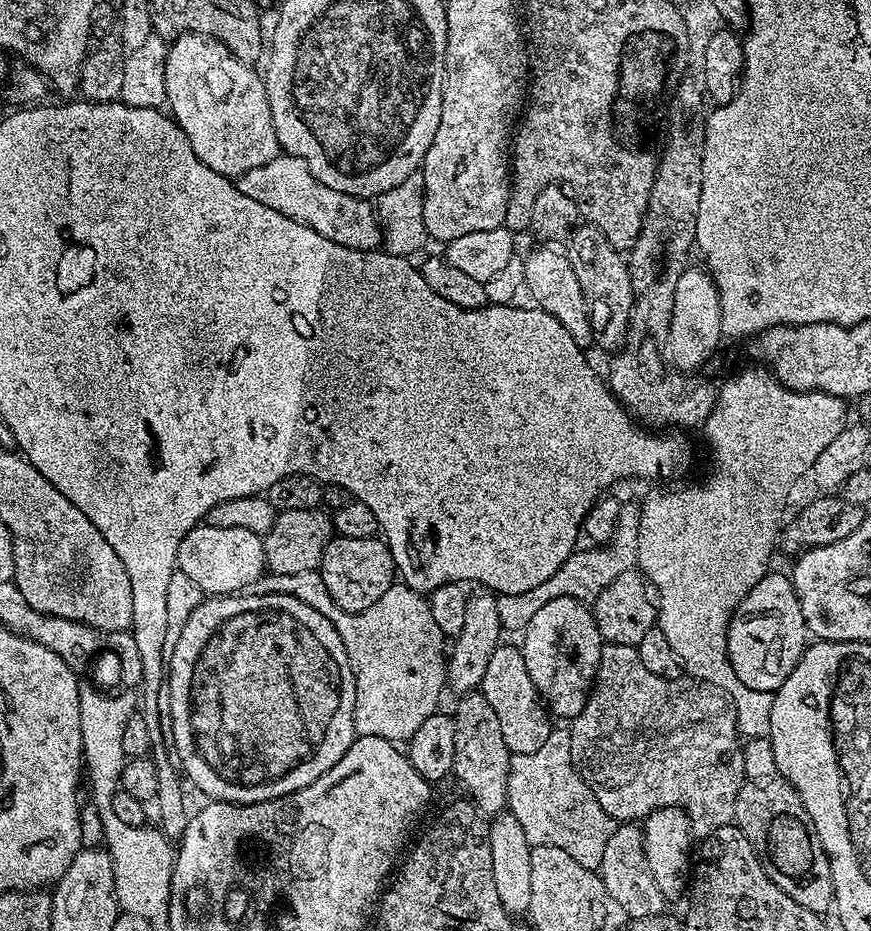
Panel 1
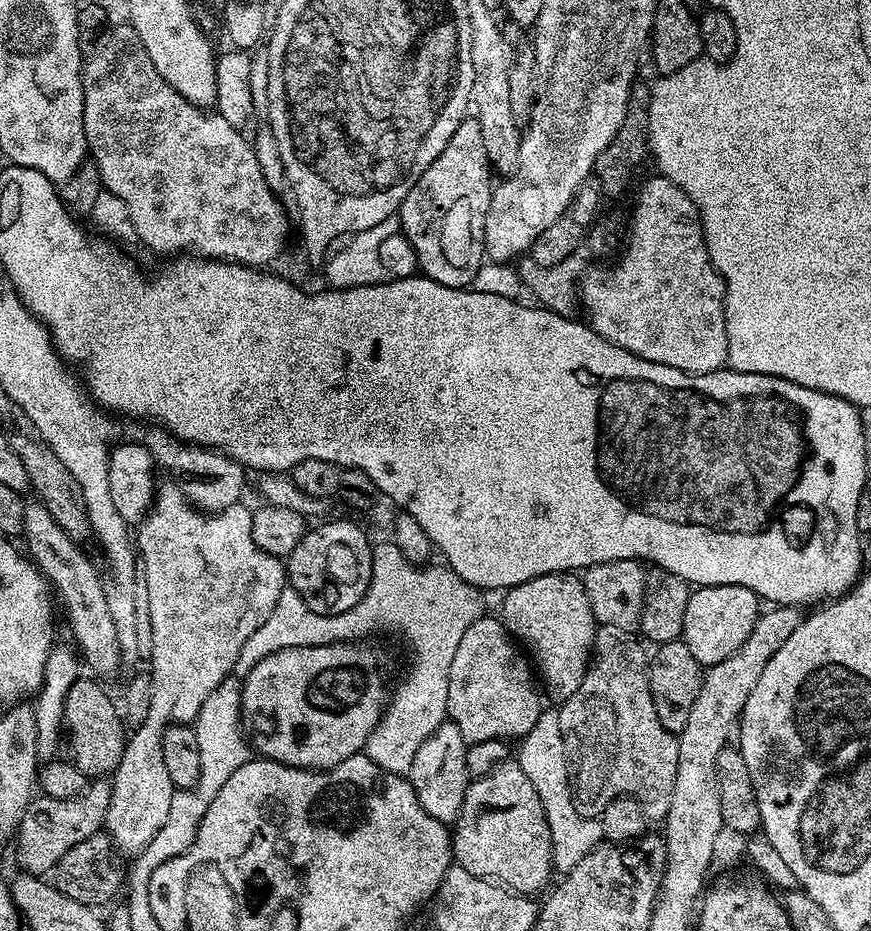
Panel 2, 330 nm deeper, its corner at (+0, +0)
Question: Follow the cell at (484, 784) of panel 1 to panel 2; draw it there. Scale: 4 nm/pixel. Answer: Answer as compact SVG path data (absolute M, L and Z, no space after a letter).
M504 760L497 768L490 770L490 774L477 776L469 783L466 798L462 802L462 810L454 821L452 854L455 863L470 870L470 874L493 881L513 892L543 893L549 887L548 879L554 876L550 826L542 810L542 798L538 798L538 790L534 790L534 782L526 778L523 763L516 761L515 764L514 760Z

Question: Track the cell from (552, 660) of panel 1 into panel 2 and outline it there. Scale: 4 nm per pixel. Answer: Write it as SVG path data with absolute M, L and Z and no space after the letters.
M555 572L539 576L530 582L522 582L518 586L507 589L503 596L504 605L498 611L499 615L511 635L526 649L527 655L542 681L543 691L545 693L548 691L556 702L568 700L570 694L574 694L574 690L578 690L578 686L582 686L582 678L588 673L592 658L592 643L598 627L595 614L591 610L591 600L584 589L583 579L576 574Z

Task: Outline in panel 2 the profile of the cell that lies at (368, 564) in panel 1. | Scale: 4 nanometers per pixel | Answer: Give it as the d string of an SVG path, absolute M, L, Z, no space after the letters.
M332 520L324 524L320 529L309 527L305 531L302 542L294 546L294 550L286 558L286 580L292 589L302 597L306 606L314 610L314 614L342 614L358 602L366 594L366 590L372 581L372 549L373 541L368 541L368 536L352 520Z

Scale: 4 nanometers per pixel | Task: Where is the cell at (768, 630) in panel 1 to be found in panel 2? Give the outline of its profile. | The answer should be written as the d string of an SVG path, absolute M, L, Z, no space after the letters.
M705 584L697 587L686 602L683 642L690 646L690 654L694 654L700 665L717 664L730 658L730 654L734 654L734 650L738 650L738 646L750 638L761 611L761 601L746 586Z

